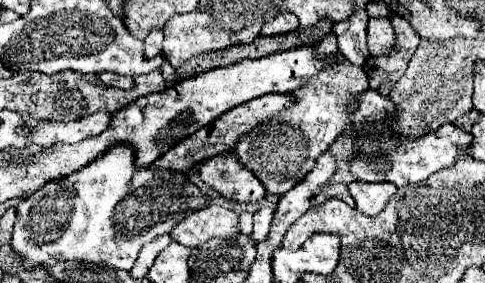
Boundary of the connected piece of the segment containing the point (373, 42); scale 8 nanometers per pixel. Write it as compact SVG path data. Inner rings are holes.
M371 17L369 27L367 27L367 47L369 55L385 55L393 49L395 43L395 33L389 17Z

